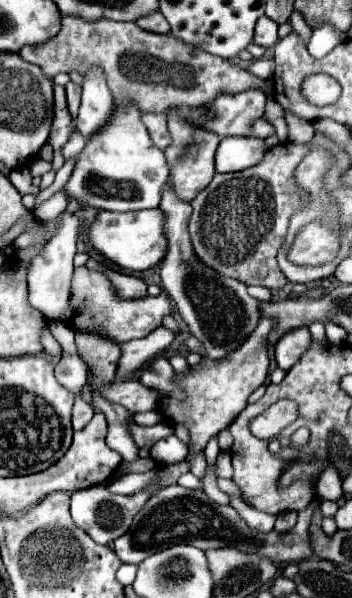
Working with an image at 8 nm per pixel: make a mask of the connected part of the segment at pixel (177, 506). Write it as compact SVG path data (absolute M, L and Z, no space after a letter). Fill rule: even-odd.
M174 484L150 496L146 506L136 514L130 530L114 540L114 552L122 562L140 564L144 558L174 544L192 544L200 550L236 546L238 550L244 550L244 552L264 554L264 558L270 558L272 562L278 562L278 564L302 562L314 554L308 528L310 528L311 515L315 509L319 508L320 503L316 502L318 500L313 501L315 502L311 502L306 510L298 514L296 528L292 530L292 534L284 534L284 538L280 538L280 534L276 534L274 530L268 534L262 534L258 530L248 528L232 506L216 506L202 490L188 490Z

